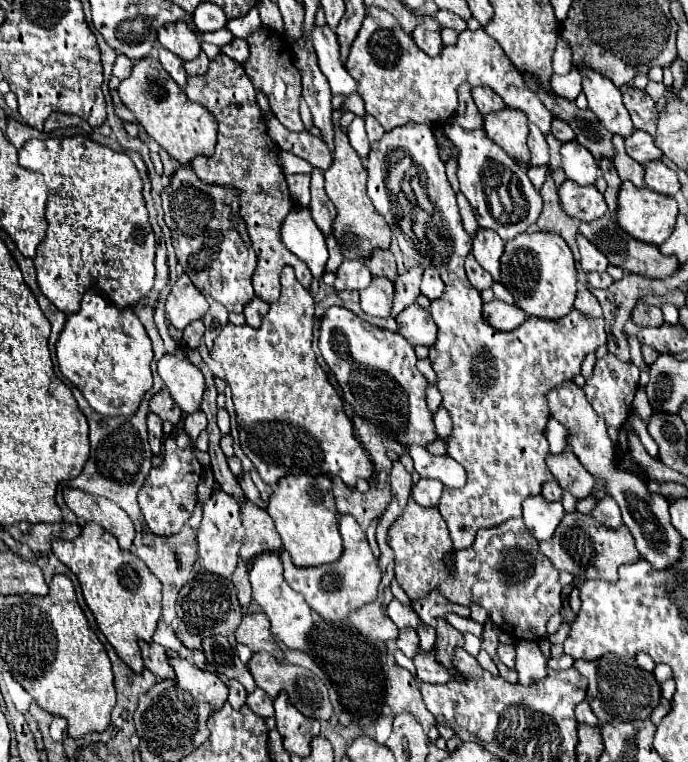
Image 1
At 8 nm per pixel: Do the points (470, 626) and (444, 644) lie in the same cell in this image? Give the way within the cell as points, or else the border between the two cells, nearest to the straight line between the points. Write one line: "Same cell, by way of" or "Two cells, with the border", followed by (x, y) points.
Two cells, with the border (444, 617), (453, 627), (455, 627), (455, 629), (457, 629), (457, 631), (460, 631), (462, 634), (464, 634)

